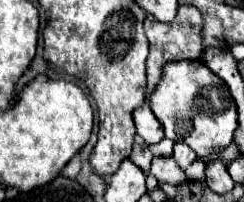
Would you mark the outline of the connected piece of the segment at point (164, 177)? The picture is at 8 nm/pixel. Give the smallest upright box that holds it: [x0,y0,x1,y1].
[148,157,186,185]

